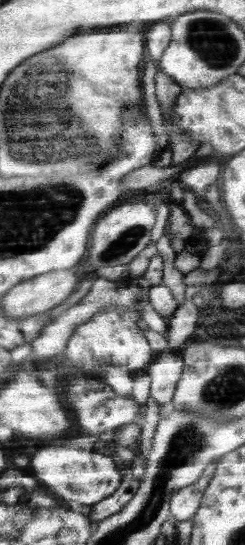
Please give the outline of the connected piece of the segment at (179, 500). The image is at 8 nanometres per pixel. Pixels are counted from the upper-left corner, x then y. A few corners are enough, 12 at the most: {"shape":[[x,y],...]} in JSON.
{"shape":[[214,473],[178,491],[171,505],[179,521],[192,520],[202,507]]}

